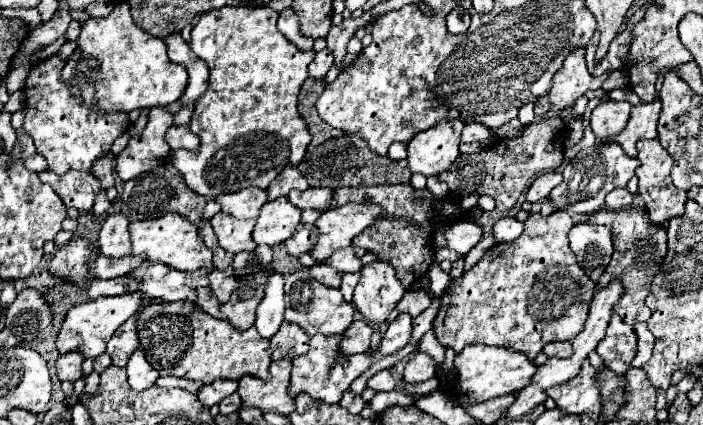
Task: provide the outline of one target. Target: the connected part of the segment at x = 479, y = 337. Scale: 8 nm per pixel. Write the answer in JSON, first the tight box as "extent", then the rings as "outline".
{"extent":[434,210,596,360],"outline":[[[556,210],[550,216],[534,212],[524,222],[520,238],[508,244],[494,244],[486,250],[486,254],[466,274],[452,280],[446,288],[442,306],[434,318],[434,334],[438,342],[444,348],[452,348],[456,354],[468,344],[488,344],[522,352],[534,360],[546,342],[576,338],[588,318],[596,284],[586,276],[586,272],[582,272],[574,252],[570,252],[568,232],[572,226],[574,222],[564,210]]]}

